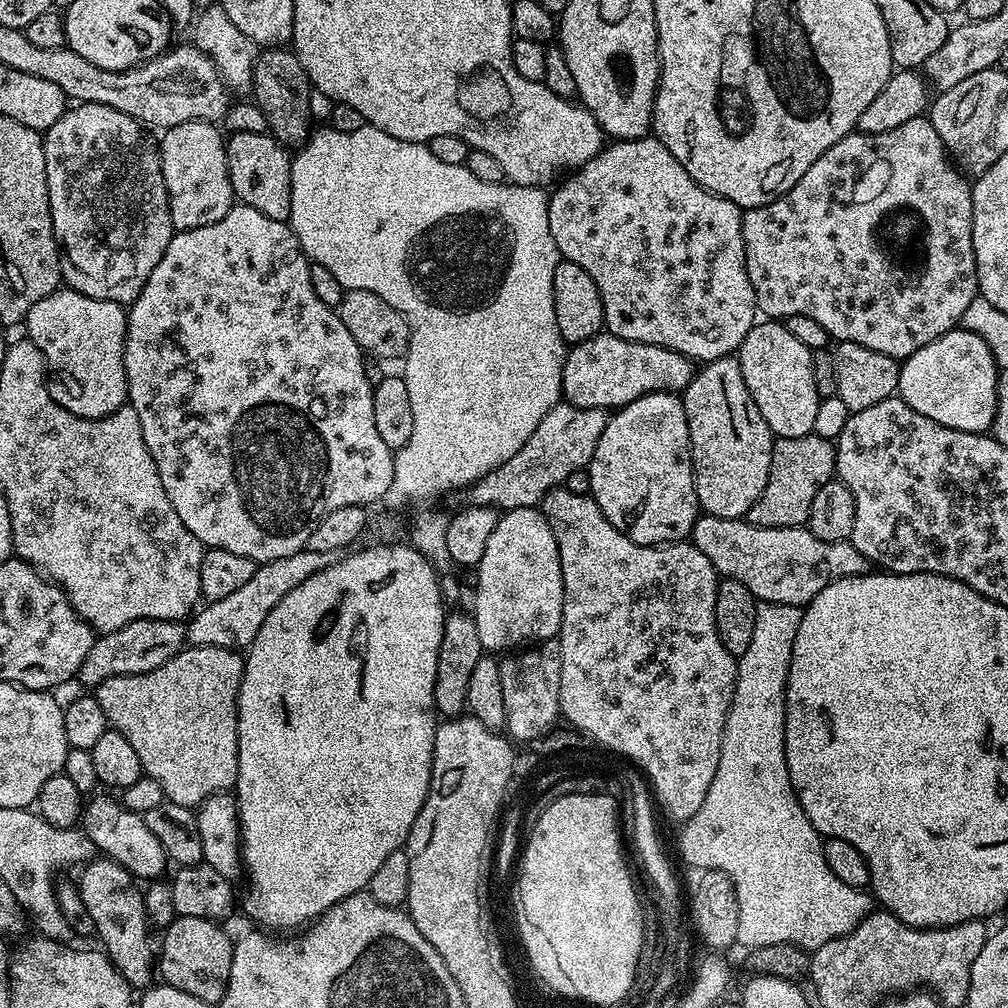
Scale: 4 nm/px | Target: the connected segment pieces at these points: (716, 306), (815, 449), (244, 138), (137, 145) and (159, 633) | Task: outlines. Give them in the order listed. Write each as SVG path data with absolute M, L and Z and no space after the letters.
M652 134L642 136L639 140L617 140L609 143L600 149L593 160L571 173L560 186L561 188L556 193L553 191L548 198L550 234L554 234L554 242L561 257L582 266L582 270L586 270L586 274L594 278L594 286L598 286L598 294L602 294L604 328L607 331L630 342L669 348L687 356L693 362L717 360L723 356L733 355L739 349L752 325L757 323L758 309L754 298L754 286L750 286L750 274L746 274L746 250L742 238L744 218L737 204L718 194L707 192L701 184L694 182L694 178L686 174L682 162L678 162L678 158L674 158L674 154L670 154L663 142Z
M818 435L803 436L802 438L776 438L772 442L772 457L770 458L770 474L766 478L766 490L762 490L762 494L758 498L758 502L754 502L754 506L750 506L746 520L756 527L798 527L807 525L808 515L810 514L810 506L814 502L814 494L818 494L818 490L822 490L822 486L826 486L826 482L833 479L836 470L836 446L835 443Z
M233 132L226 140L226 158L233 197L239 203L258 210L258 214L266 214L266 218L287 221L292 189L292 156L289 149L268 132Z
M77 103L69 107L43 132L44 153L46 154L46 178L48 179L48 197L50 198L50 214L56 242L60 246L60 274L63 283L73 288L78 294L86 294L86 298L94 298L102 302L118 302L130 306L142 294L142 286L146 286L146 278L154 274L154 266L162 262L162 254L166 254L166 246L170 246L174 229L170 218L170 206L168 205L168 191L160 165L160 153L158 151L158 140L154 135L148 136L149 129L141 124L139 120L122 114L122 110L114 110L110 106L101 104Z
M135 620L113 632L97 635L90 654L81 666L78 680L89 686L115 676L146 674L180 653L186 644L186 628L179 620Z

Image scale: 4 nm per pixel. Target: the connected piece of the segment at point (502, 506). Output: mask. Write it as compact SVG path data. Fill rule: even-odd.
M567 402L556 404L538 422L534 434L526 438L526 446L514 454L507 462L502 462L490 474L486 474L477 484L471 485L471 503L482 508L495 508L497 510L507 510L510 508L534 508L539 505L544 498L544 493L563 485L564 480L570 477L574 471L587 469L590 458L594 454L594 446L598 446L598 438L602 438L602 430L606 430L609 413L603 408L579 408Z

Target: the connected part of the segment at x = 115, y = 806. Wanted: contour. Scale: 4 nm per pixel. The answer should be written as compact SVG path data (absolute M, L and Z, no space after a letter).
M93 795L93 800L89 799L82 809L82 831L93 849L121 864L137 881L152 882L163 877L160 875L163 874L164 867L169 867L170 861L166 850L162 850L162 842L158 842L150 826L146 826L143 815L130 810L117 797L115 800L112 797L115 795L104 795L108 796Z

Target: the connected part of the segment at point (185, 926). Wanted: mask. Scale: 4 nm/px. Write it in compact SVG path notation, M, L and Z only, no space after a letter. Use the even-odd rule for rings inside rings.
M177 916L163 929L164 941L158 944L158 972L163 983L200 998L209 1006L219 1005L230 978L233 937L228 937L215 920Z

